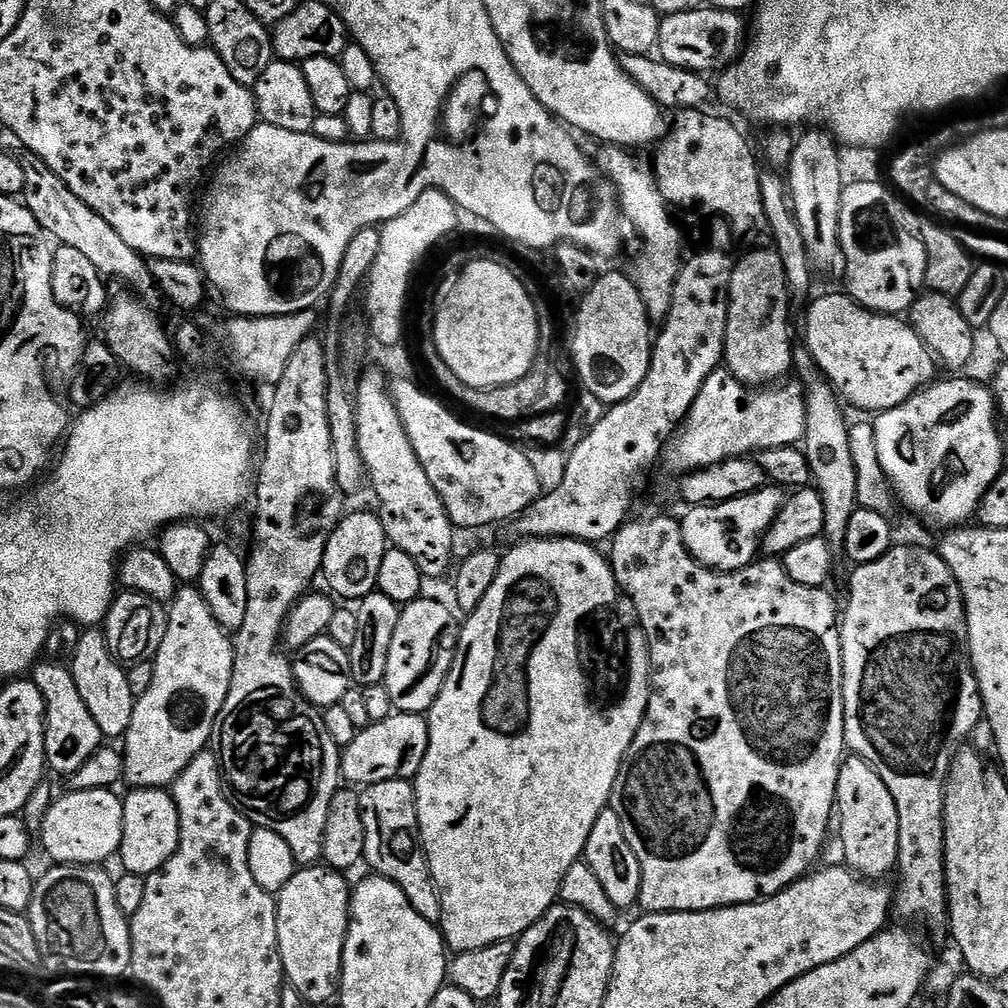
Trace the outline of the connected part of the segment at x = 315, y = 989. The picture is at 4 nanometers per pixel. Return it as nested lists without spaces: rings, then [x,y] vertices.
[[[304,866],[293,872],[292,876],[282,886],[274,900],[274,947],[282,969],[282,976],[294,990],[298,992],[304,1002],[309,1005],[324,1004],[328,999],[335,997],[338,992],[338,973],[340,971],[340,955],[344,949],[344,929],[346,927],[346,913],[348,911],[348,901],[350,899],[349,885],[344,885],[344,880],[339,871],[333,870],[327,866]]]

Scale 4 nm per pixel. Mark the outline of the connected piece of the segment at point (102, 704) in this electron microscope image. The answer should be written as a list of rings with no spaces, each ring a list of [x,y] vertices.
[[[88,630],[84,637],[76,644],[72,652],[72,664],[70,671],[74,680],[74,686],[81,695],[82,702],[86,704],[86,710],[90,712],[90,718],[98,726],[101,737],[123,737],[132,717],[132,705],[134,697],[132,688],[128,684],[128,672],[117,661],[112,659],[108,652],[108,644],[103,635],[96,630]]]

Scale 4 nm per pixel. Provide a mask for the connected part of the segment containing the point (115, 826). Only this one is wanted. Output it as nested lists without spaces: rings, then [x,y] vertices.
[[[107,788],[86,789],[81,792],[65,791],[64,796],[57,795],[52,804],[46,810],[38,827],[40,833],[40,844],[44,852],[49,856],[50,861],[57,865],[92,866],[100,864],[117,855],[120,843],[120,805],[121,801],[116,800],[115,791]]]

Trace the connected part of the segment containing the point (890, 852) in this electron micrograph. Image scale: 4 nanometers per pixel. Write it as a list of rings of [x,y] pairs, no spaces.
[[[849,755],[847,759],[834,772],[834,832],[840,835],[843,863],[857,876],[872,878],[875,872],[893,867],[896,812],[886,786],[882,786],[882,778],[862,758]]]

